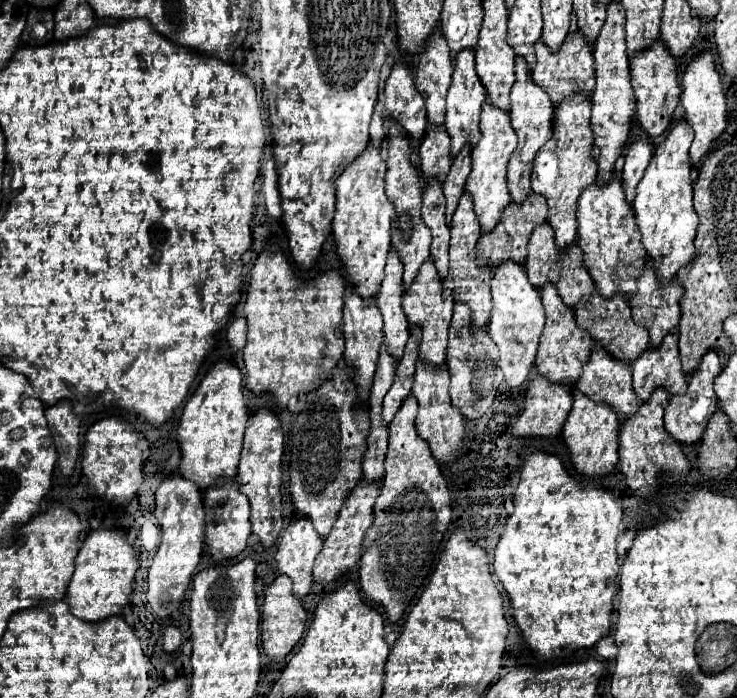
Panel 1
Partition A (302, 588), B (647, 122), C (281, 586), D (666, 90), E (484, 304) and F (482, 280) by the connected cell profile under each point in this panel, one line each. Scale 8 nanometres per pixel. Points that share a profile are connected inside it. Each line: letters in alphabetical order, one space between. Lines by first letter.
A
B D
C
E F

